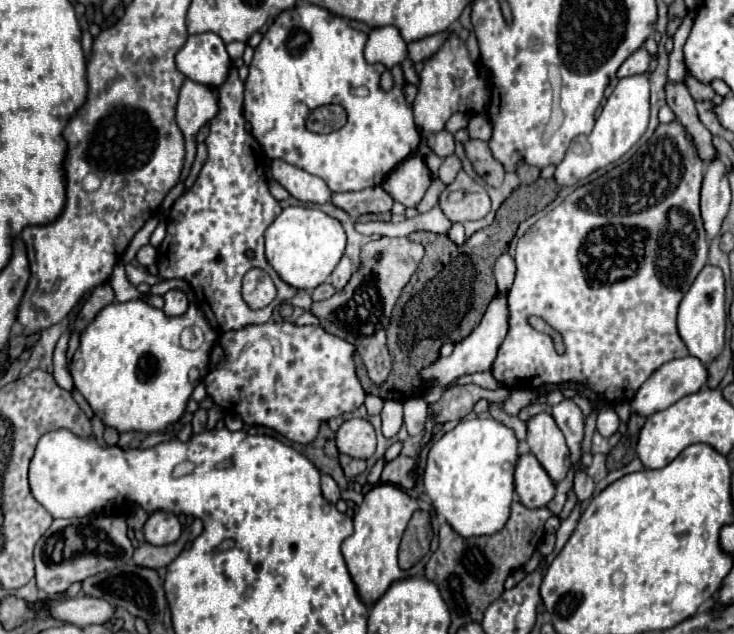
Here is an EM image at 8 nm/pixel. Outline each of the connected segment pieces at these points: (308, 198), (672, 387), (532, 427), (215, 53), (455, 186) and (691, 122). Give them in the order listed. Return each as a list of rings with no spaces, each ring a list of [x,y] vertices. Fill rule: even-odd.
[[[271,160],[271,174],[293,198],[297,198],[301,202],[325,204],[331,200],[333,192],[321,178],[317,178],[293,164],[287,164],[283,160]]]
[[[685,356],[685,358],[675,358],[667,364],[663,364],[661,368],[657,368],[649,380],[639,388],[639,392],[635,394],[633,402],[631,402],[631,410],[643,416],[651,416],[653,412],[665,410],[667,406],[671,406],[673,402],[677,402],[679,398],[699,392],[709,380],[709,370],[701,360],[695,360],[695,356]]]
[[[539,414],[527,422],[527,444],[553,482],[567,476],[571,468],[569,448],[551,414]]]
[[[213,32],[189,36],[175,56],[175,62],[189,80],[211,88],[217,88],[227,80],[231,64],[225,42]]]
[[[463,170],[455,178],[455,182],[441,192],[439,202],[451,222],[481,220],[491,210],[487,188],[477,184]]]
[[[667,80],[667,84],[665,84],[665,96],[667,96],[667,104],[675,112],[677,120],[693,136],[693,140],[695,140],[695,144],[699,148],[699,156],[703,160],[715,158],[717,150],[711,144],[711,132],[707,132],[707,128],[701,124],[701,120],[697,116],[697,110],[695,110],[695,100],[687,92],[687,86],[683,82],[671,82],[671,80]]]

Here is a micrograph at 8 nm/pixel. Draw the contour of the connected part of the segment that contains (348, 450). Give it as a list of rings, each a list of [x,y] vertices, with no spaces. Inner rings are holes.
[[[363,418],[347,420],[337,430],[337,448],[339,452],[351,458],[371,458],[375,452],[375,430]]]

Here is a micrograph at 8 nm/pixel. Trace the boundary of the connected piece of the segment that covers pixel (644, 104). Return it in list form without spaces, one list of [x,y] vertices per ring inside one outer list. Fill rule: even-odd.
[[[645,74],[639,76],[627,76],[621,78],[619,84],[615,86],[613,94],[607,98],[605,106],[601,108],[601,114],[595,122],[595,128],[589,136],[577,136],[563,162],[557,166],[555,170],[555,184],[559,186],[559,190],[577,184],[579,180],[587,178],[589,174],[593,174],[599,168],[605,168],[607,164],[619,160],[647,130],[649,124],[649,82]]]

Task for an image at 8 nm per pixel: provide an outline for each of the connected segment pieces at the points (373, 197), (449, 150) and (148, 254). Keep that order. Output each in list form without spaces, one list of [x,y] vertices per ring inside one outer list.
[[[365,188],[359,192],[343,192],[343,194],[333,194],[333,204],[349,212],[349,216],[357,218],[367,212],[387,212],[391,210],[393,198],[381,188]]]
[[[437,132],[435,136],[431,136],[429,138],[429,146],[431,146],[431,150],[439,156],[439,158],[447,158],[447,156],[451,156],[453,154],[453,150],[455,150],[455,140],[453,140],[453,134],[449,134],[449,132]]]
[[[147,244],[147,246],[143,246],[139,252],[137,252],[137,262],[141,264],[141,266],[151,266],[151,264],[155,264],[155,256],[157,256],[157,252],[155,252],[155,248],[151,246],[151,244]]]

